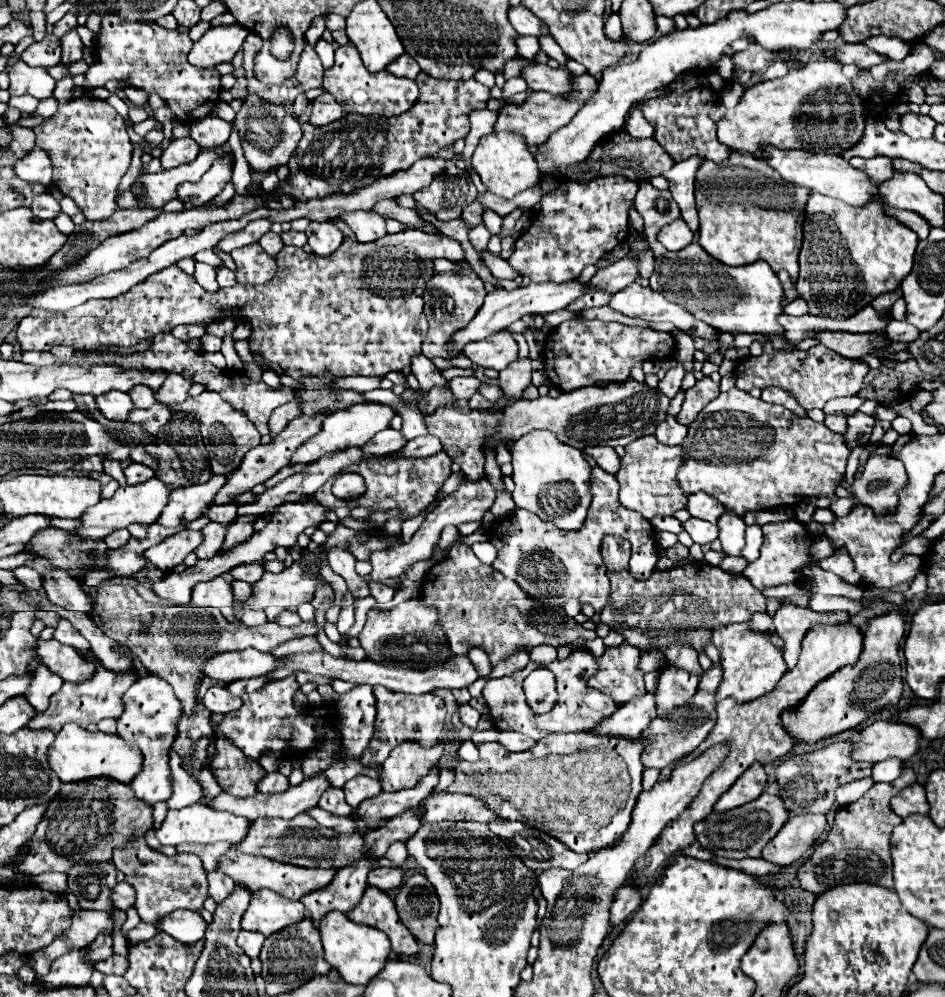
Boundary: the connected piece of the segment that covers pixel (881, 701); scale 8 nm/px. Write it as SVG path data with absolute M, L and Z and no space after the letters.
M890 610L888 614L874 616L866 626L860 628L864 634L864 648L860 660L854 666L840 668L830 680L824 680L808 694L806 704L798 712L788 712L782 716L786 730L792 732L796 740L818 742L850 730L864 722L876 708L896 706L902 694L902 666L898 658L898 640L904 636L904 618L900 610Z

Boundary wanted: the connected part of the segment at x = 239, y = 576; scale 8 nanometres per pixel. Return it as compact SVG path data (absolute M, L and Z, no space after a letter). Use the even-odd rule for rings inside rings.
M244 564L244 566L232 568L228 574L232 580L244 580L248 584L254 584L262 578L264 570L262 570L262 564Z

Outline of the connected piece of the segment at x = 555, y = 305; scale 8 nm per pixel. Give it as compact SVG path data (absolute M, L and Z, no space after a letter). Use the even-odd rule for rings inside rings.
M576 280L572 282L564 282L564 284L556 284L556 282L542 282L542 284L528 284L522 288L516 288L512 292L494 288L492 292L486 294L484 306L478 310L478 316L474 316L474 320L468 324L468 328L464 328L462 332L454 334L452 346L454 350L462 352L464 344L468 344L470 340L484 340L486 336L504 330L508 324L512 324L514 320L522 318L524 314L548 314L548 312L556 312L564 306L568 306L572 300L576 300L578 296L582 296L582 292L586 292L586 284L580 284Z

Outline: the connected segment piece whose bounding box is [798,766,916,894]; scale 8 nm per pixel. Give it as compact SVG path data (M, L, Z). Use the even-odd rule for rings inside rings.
M910 766L902 768L902 774L888 784L874 784L860 800L836 810L834 826L830 828L826 840L814 848L810 858L800 866L798 880L800 886L812 894L824 894L838 884L868 882L886 886L892 890L892 858L890 858L890 834L892 828L902 822L890 810L890 798L902 788L916 782L916 774Z

